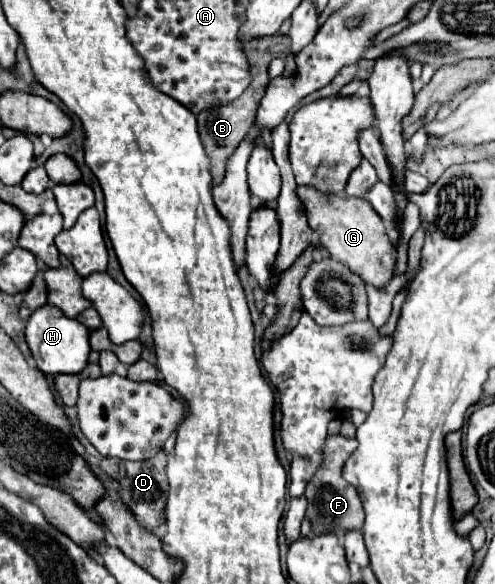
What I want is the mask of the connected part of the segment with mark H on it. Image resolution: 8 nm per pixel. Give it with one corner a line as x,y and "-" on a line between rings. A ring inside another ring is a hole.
45,304
31,314
25,330
25,338
31,348
31,354
39,370
45,374
79,374
87,366
87,358
91,352
89,334
91,330
85,330
81,322
67,318
57,306
51,304

